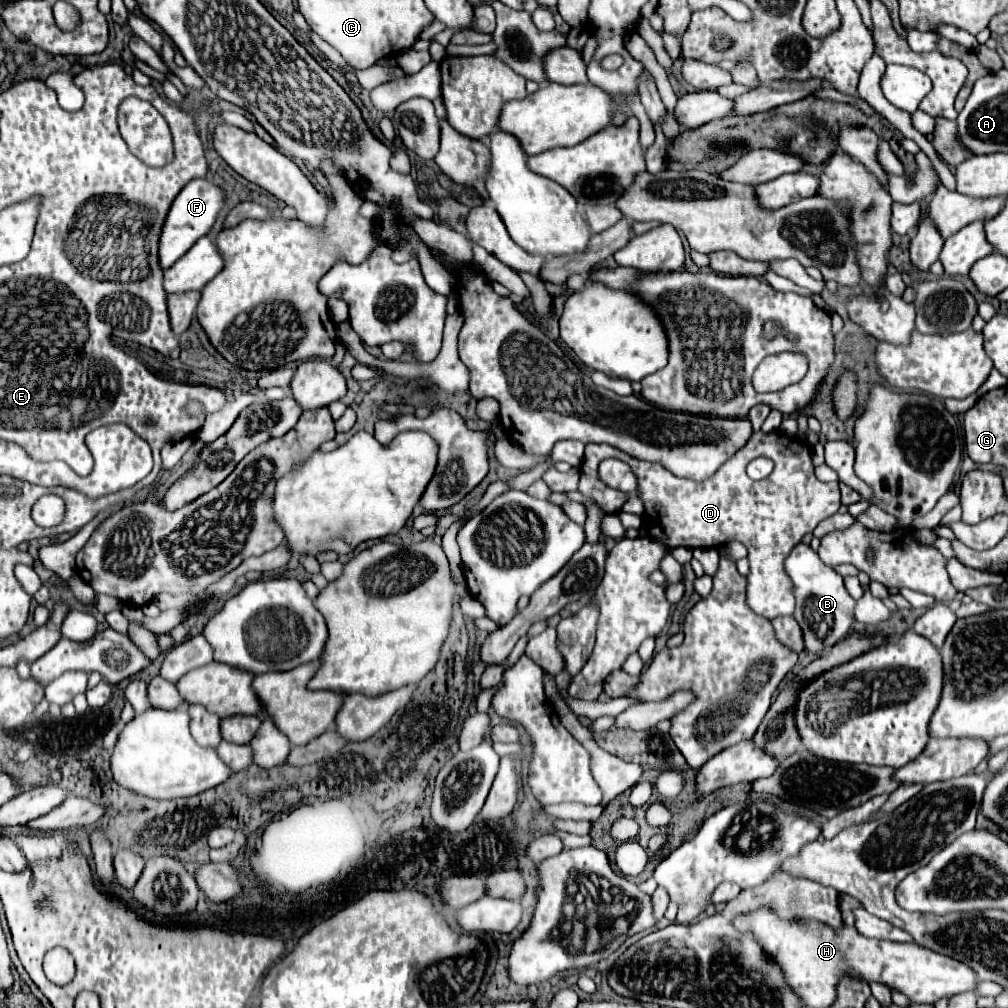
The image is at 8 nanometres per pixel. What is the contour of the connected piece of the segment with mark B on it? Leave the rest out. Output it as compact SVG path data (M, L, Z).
M806 544L794 546L794 550L784 562L784 570L794 584L794 598L796 598L794 620L802 628L804 650L818 654L826 648L832 648L852 628L854 608L856 608L856 600L846 592L842 576L836 574L830 566L822 564L820 556Z

